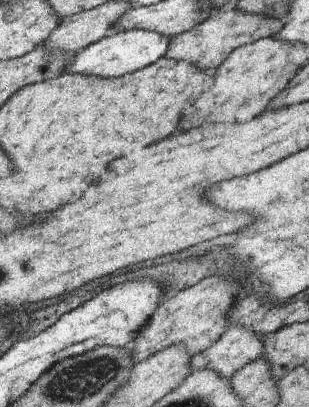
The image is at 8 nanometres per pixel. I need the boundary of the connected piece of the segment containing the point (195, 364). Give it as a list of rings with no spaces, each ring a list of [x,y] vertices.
[[[230,324],[212,346],[192,356],[191,372],[212,369],[230,379],[237,370],[263,356],[266,336],[244,325]]]

